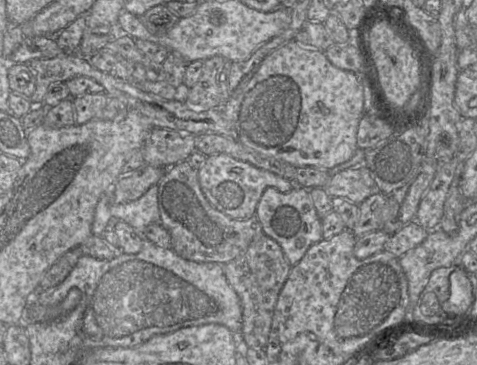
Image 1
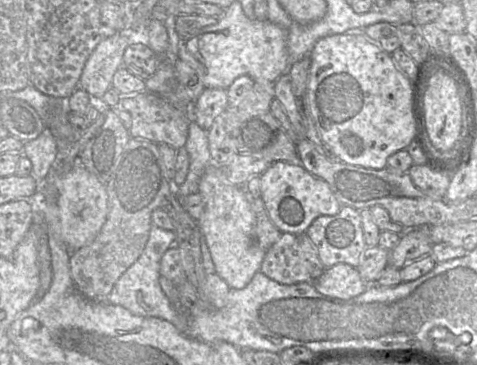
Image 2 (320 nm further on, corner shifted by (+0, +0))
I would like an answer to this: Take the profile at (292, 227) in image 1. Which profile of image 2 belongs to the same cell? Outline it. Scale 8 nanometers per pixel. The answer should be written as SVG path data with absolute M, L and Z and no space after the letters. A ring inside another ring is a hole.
M341 206L333 216L317 217L305 234L314 244L325 268L347 264L357 268L366 249L358 210Z

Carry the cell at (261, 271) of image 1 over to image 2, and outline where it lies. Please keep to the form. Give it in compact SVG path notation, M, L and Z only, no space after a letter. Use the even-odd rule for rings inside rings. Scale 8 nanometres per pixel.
M282 233L279 239L266 251L260 272L280 284L311 283L323 272L325 267L319 260L316 247L304 234Z

